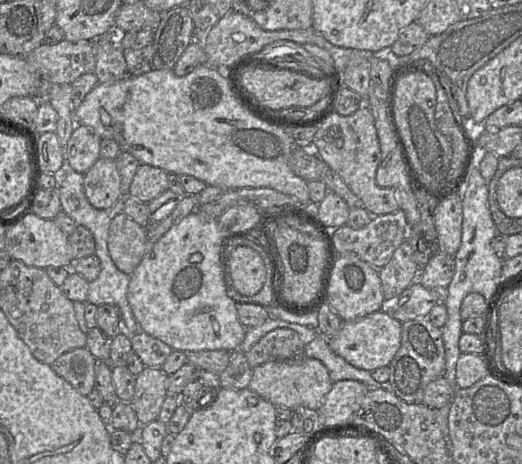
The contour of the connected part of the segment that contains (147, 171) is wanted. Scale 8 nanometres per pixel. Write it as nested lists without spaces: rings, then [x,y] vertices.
[[[140,164],[129,188],[129,196],[149,203],[169,189],[165,170],[148,164]]]

